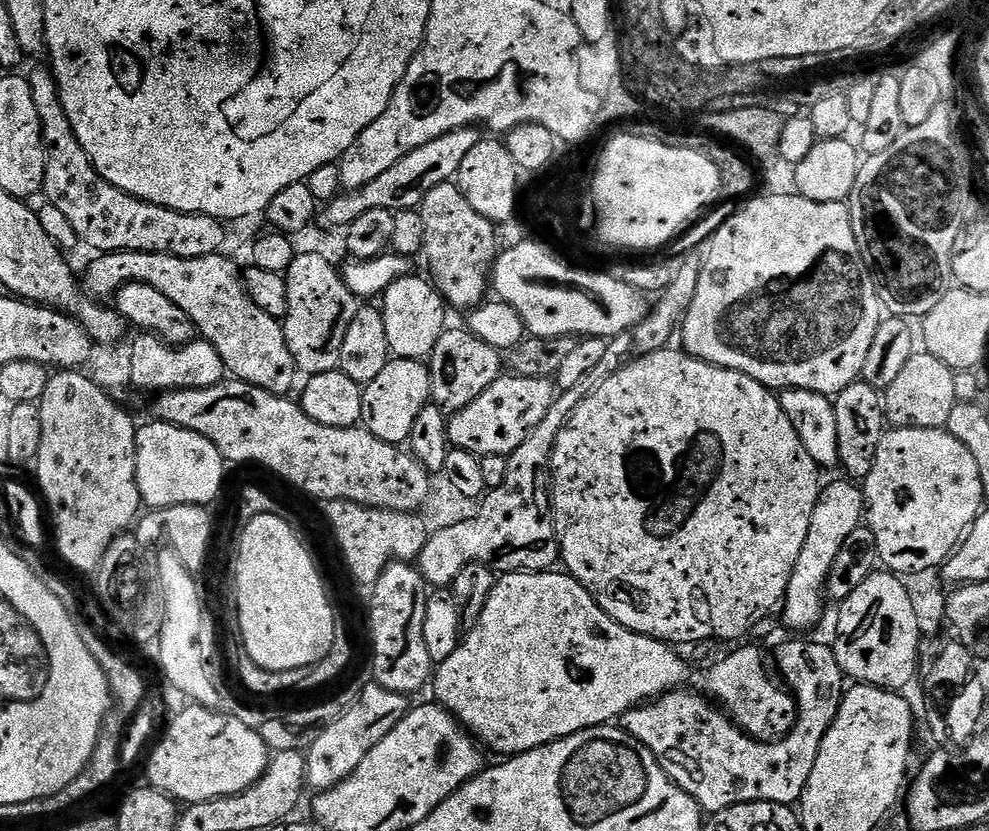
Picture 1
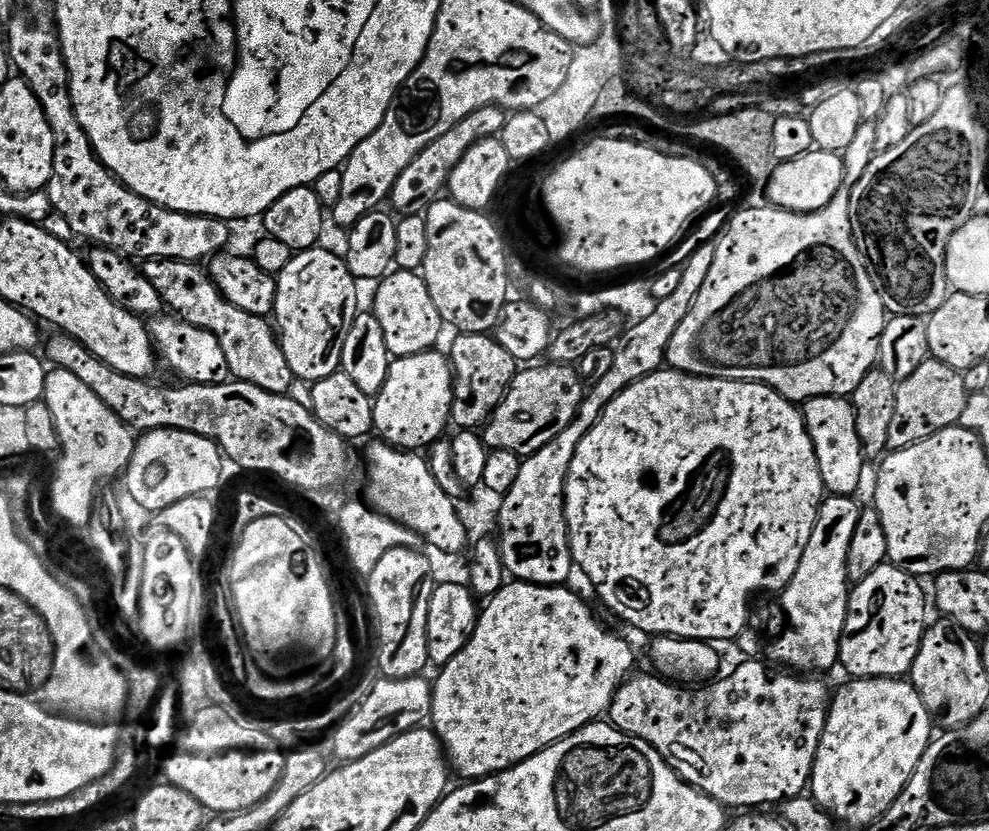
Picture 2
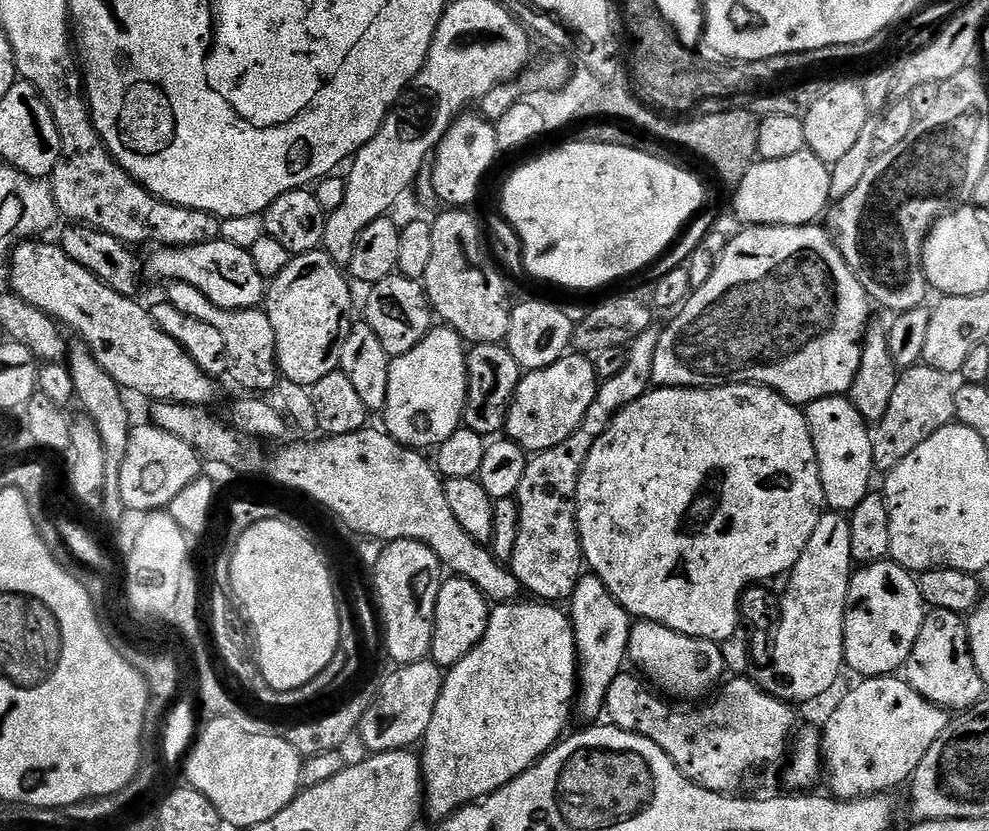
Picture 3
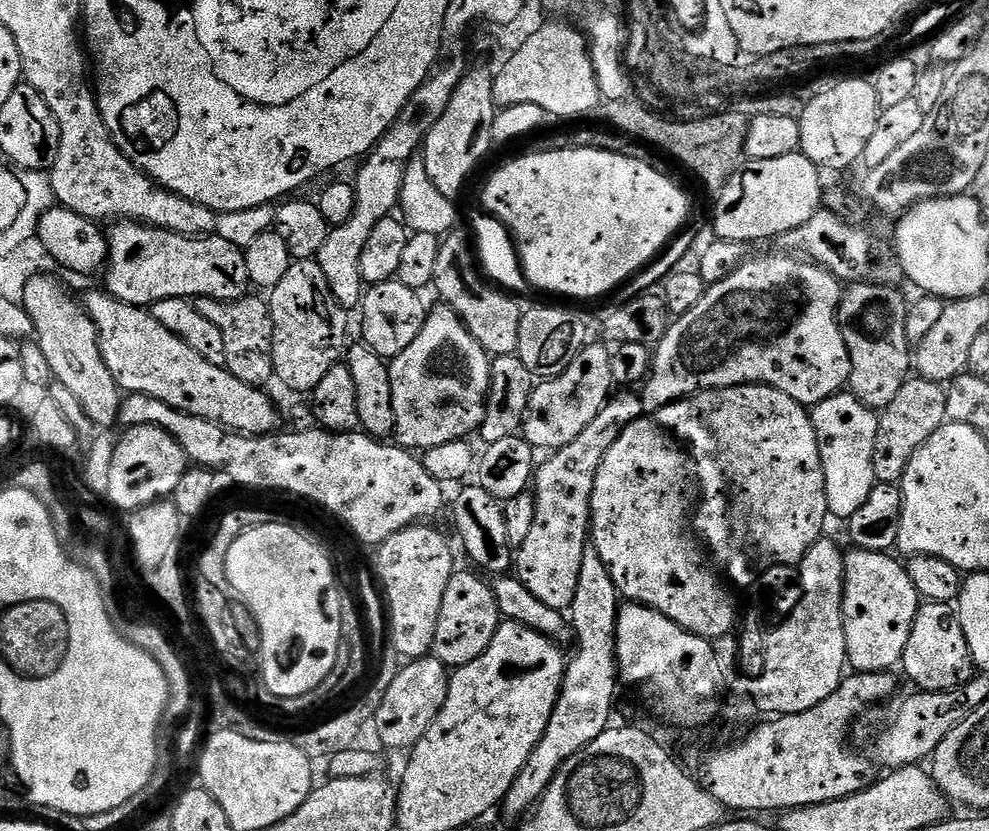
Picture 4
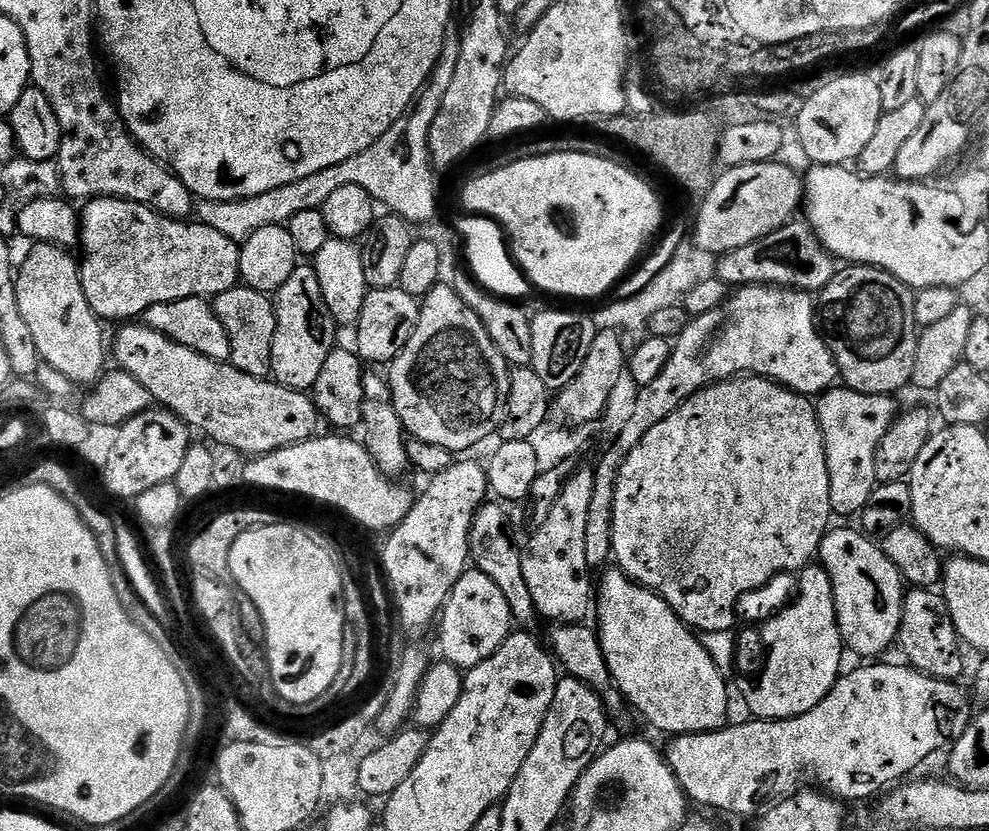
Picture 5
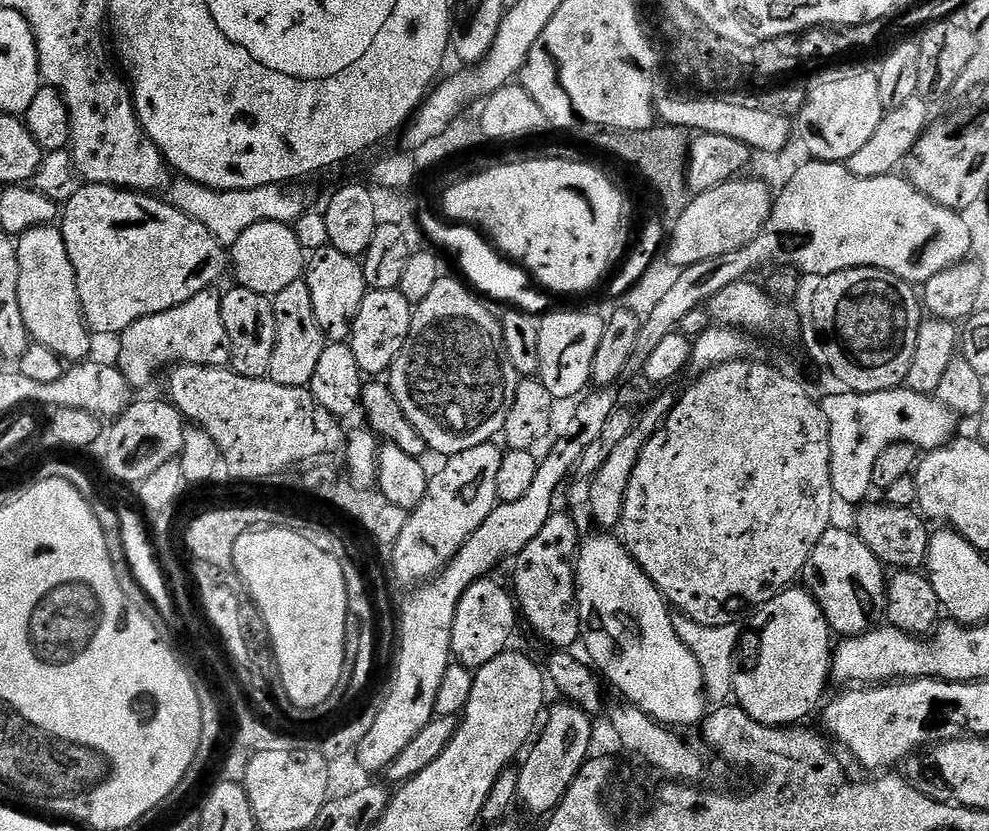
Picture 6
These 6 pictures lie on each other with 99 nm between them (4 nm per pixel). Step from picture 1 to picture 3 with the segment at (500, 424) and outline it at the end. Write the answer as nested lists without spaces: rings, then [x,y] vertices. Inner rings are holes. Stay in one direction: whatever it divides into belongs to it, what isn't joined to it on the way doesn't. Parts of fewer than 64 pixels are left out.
[[[569,354],[545,368],[539,368],[533,372],[525,371],[520,377],[520,385],[508,411],[507,439],[513,440],[519,448],[524,449],[525,453],[528,454],[545,452],[562,442],[566,442],[566,438],[570,438],[570,434],[574,434],[586,418],[586,414],[596,397],[597,387],[596,365],[584,354]]]

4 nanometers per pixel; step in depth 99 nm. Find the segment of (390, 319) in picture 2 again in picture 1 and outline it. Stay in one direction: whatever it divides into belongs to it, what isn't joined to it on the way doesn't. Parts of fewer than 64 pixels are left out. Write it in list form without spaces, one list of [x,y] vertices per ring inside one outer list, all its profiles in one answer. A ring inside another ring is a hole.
[[[415,274],[398,278],[382,293],[383,300],[382,311],[389,353],[401,360],[423,361],[431,357],[438,338],[442,338],[449,323],[446,301],[431,279],[424,277],[423,280]]]

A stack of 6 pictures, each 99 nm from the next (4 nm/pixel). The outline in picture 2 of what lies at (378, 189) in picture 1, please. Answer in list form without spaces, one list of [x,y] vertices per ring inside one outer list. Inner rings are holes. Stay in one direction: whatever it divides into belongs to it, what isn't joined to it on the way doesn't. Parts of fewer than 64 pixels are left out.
[[[491,104],[474,110],[474,114],[462,118],[462,122],[458,122],[458,126],[450,126],[450,130],[446,130],[446,134],[442,134],[442,138],[434,138],[434,142],[430,142],[430,146],[426,146],[426,150],[422,150],[422,154],[418,154],[418,158],[414,158],[414,162],[410,162],[410,166],[406,166],[406,170],[402,170],[402,174],[398,174],[398,182],[394,182],[390,197],[391,211],[400,216],[414,216],[423,213],[428,205],[447,189],[450,174],[454,170],[454,166],[458,166],[458,162],[462,162],[466,150],[470,150],[470,146],[483,140],[497,139],[504,129],[505,119],[505,109]]]

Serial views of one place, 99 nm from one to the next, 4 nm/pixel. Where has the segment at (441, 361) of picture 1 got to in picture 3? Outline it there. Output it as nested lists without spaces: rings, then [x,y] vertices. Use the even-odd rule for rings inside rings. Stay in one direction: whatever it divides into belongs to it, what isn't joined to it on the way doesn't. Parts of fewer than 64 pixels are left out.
[[[507,343],[471,345],[468,352],[468,401],[464,407],[463,427],[474,430],[485,438],[503,433],[521,375],[521,366],[514,354],[510,354]]]

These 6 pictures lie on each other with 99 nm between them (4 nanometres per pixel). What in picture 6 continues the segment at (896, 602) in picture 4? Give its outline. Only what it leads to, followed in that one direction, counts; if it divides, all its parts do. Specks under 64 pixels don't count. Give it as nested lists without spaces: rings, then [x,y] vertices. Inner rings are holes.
[[[833,526],[818,538],[812,557],[802,573],[803,587],[812,593],[828,619],[828,626],[837,637],[860,636],[870,632],[885,619],[888,607],[886,566],[862,542],[851,527]]]

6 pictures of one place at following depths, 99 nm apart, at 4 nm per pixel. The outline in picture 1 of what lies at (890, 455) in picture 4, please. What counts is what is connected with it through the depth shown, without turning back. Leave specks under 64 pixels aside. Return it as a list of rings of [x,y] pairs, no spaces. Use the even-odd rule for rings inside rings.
[[[917,350],[910,362],[902,366],[898,378],[883,389],[884,415],[892,428],[944,428],[950,418],[950,410],[958,403],[954,390],[956,372],[946,366],[934,354]]]

